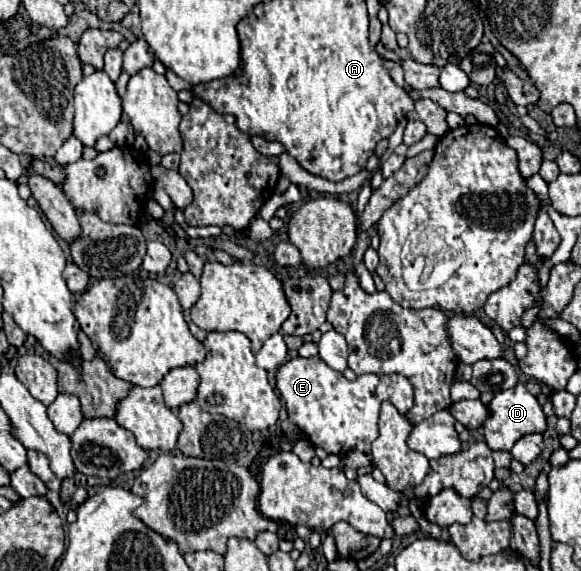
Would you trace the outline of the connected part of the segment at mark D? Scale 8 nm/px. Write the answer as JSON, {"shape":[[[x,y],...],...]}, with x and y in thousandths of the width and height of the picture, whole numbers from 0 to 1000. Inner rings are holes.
{"shape":[[[888,673],[885,680],[850,694],[850,701],[843,704],[843,722],[847,729],[833,739],[833,767],[847,788],[878,788],[898,764],[919,757],[933,760],[940,753],[940,725],[929,704],[902,680],[902,673]]]}

